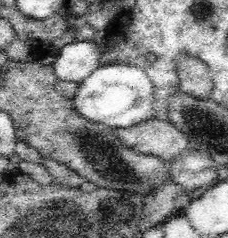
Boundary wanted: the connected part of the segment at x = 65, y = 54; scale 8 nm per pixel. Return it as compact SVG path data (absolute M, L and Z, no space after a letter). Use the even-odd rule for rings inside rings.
M70 42L55 54L56 59L52 65L59 80L81 82L104 63L99 60L103 56L97 52L93 42Z

